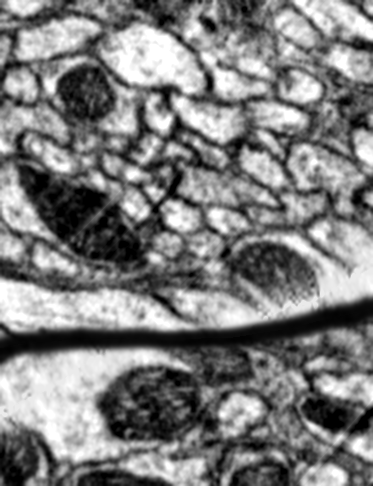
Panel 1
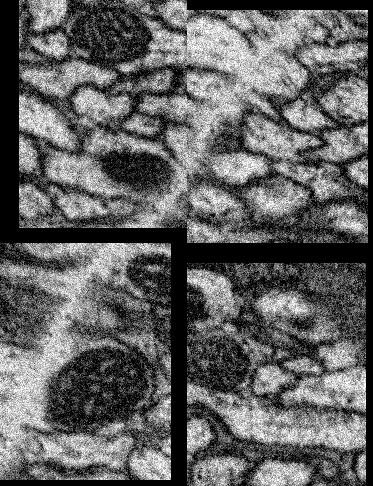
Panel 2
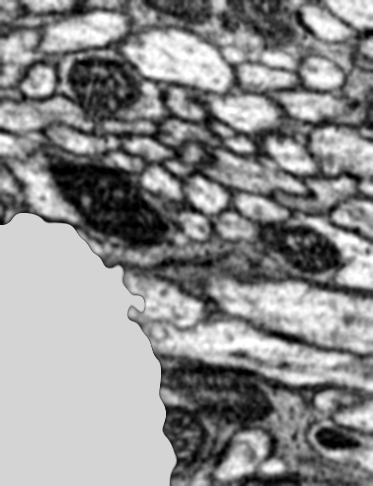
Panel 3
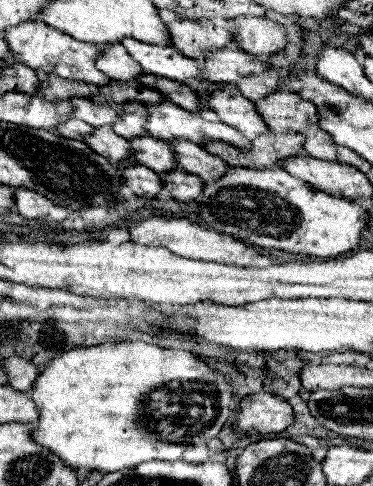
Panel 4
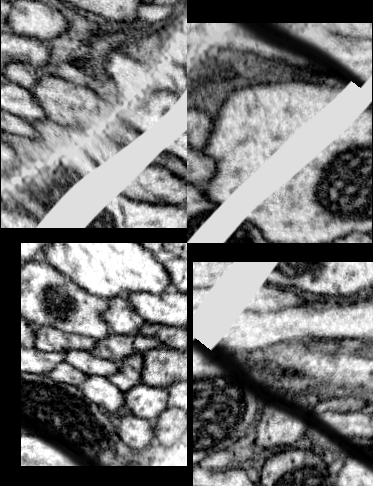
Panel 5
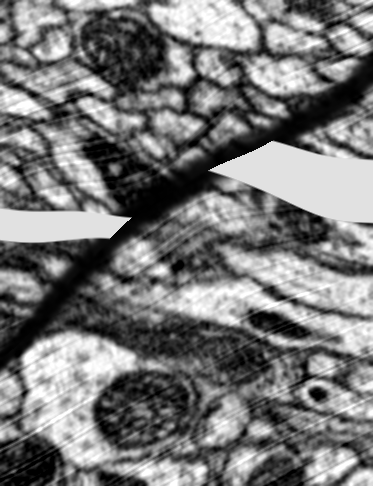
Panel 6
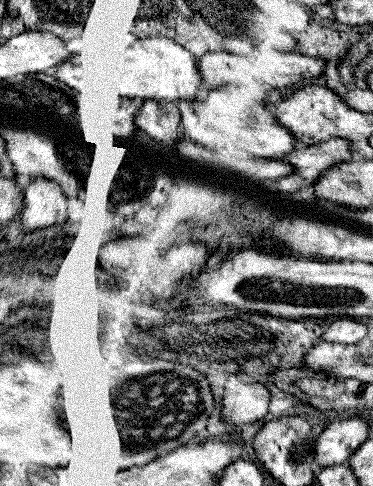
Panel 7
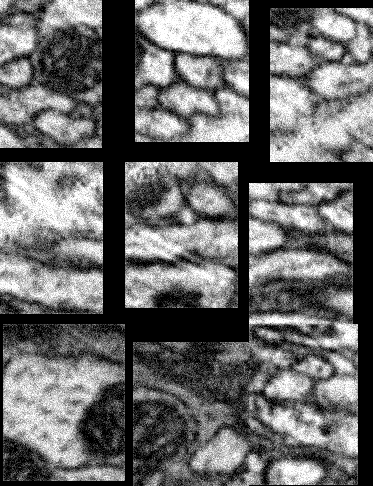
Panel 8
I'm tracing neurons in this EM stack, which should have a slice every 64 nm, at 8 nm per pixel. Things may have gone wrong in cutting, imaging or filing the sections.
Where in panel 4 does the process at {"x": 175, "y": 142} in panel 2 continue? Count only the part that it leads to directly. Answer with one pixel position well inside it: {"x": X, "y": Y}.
{"x": 103, "y": 141}

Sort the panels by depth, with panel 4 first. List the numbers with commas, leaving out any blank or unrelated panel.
4, 5, 1, 3, 6, 7, 8, 2

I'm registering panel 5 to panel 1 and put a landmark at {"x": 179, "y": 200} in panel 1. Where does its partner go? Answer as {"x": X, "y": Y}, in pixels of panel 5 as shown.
{"x": 154, "y": 387}

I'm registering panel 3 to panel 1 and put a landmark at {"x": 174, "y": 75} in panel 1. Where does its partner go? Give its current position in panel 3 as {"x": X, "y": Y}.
{"x": 188, "y": 67}

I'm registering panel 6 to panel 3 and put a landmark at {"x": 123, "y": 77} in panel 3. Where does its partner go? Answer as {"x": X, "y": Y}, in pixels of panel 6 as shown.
{"x": 137, "y": 37}

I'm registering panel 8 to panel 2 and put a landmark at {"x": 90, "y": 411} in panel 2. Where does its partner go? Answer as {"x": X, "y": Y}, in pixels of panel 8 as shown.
{"x": 114, "y": 444}

